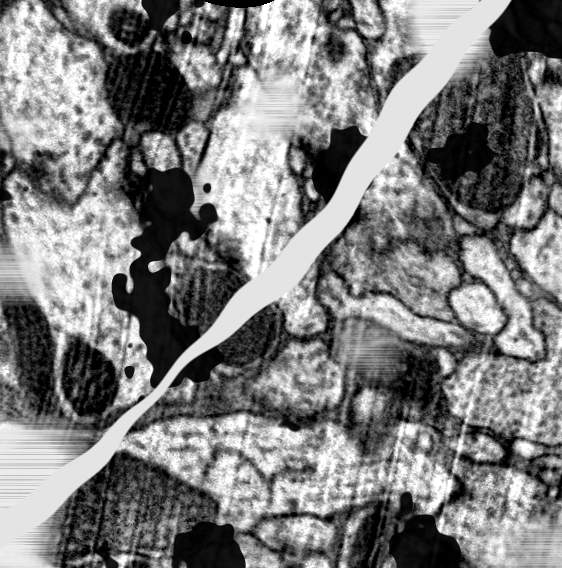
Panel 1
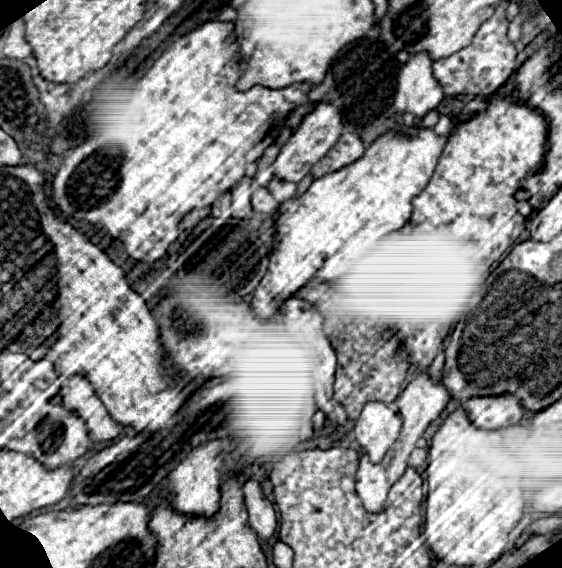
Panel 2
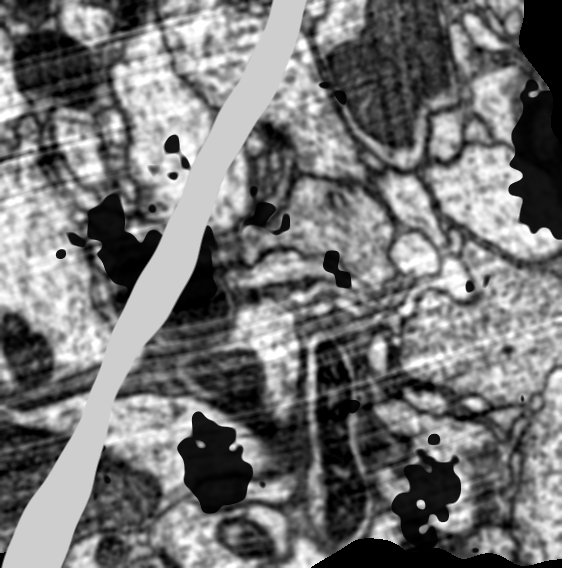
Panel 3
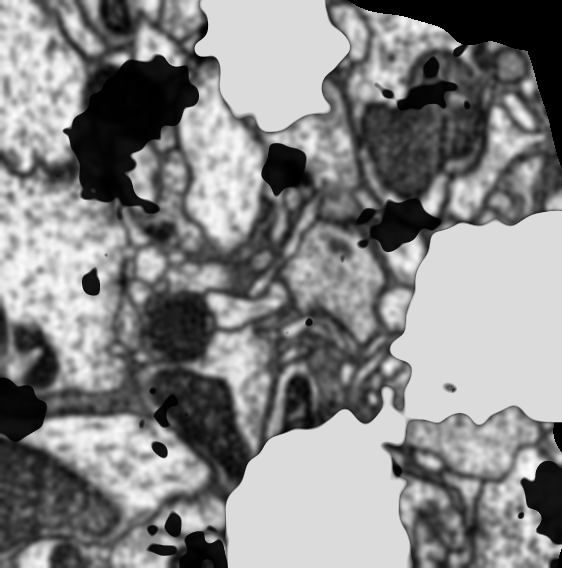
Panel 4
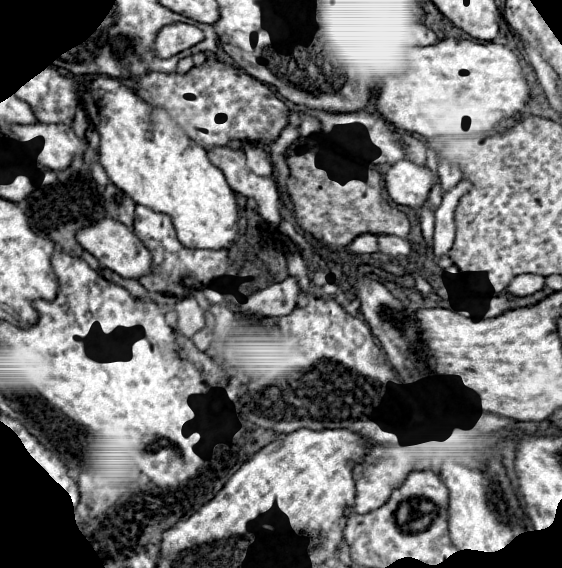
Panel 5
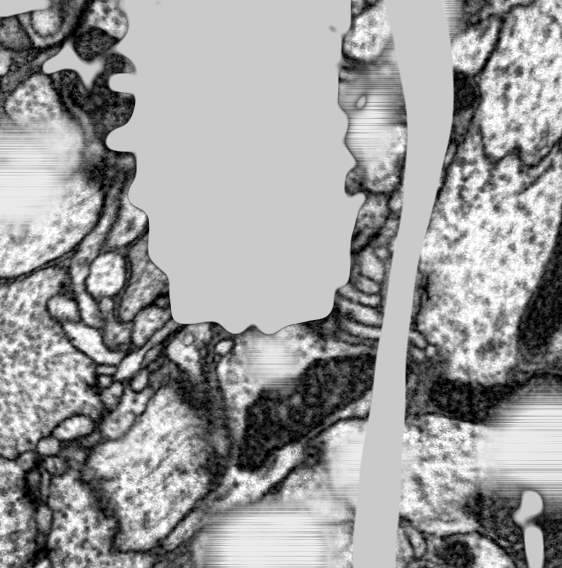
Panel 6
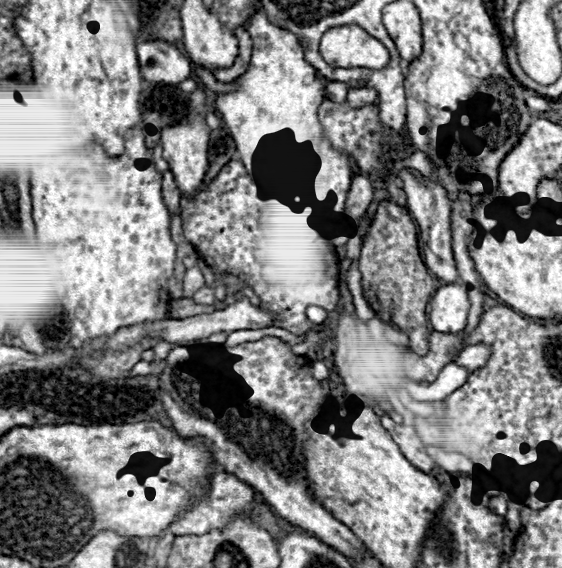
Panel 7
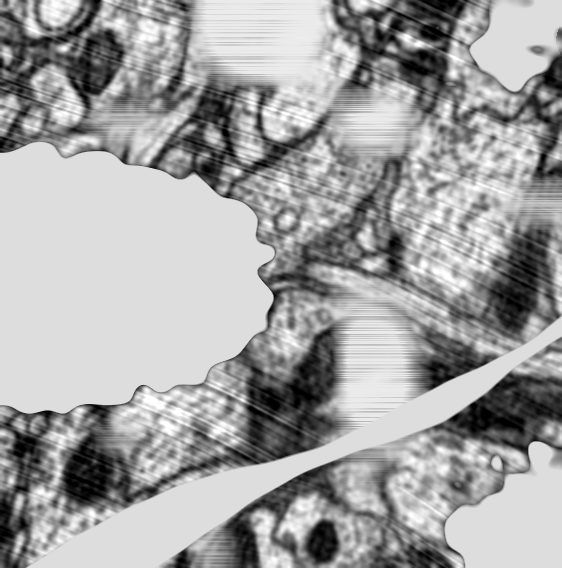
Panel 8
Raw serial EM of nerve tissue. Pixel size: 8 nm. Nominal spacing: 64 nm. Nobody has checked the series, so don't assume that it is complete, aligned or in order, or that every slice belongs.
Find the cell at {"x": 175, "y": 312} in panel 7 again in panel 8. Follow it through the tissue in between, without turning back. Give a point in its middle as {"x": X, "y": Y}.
{"x": 380, "y": 265}

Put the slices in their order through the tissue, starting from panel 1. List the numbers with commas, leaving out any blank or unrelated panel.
1, 2, 3, 4, 5, 6, 7, 8

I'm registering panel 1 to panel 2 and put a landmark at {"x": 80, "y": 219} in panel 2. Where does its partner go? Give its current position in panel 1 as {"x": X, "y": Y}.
{"x": 110, "y": 409}

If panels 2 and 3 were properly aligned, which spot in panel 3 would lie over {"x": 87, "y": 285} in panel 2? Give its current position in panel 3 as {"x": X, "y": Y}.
{"x": 137, "y": 431}

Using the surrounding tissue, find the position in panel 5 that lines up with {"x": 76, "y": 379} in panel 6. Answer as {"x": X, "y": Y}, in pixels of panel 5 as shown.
{"x": 476, "y": 254}

